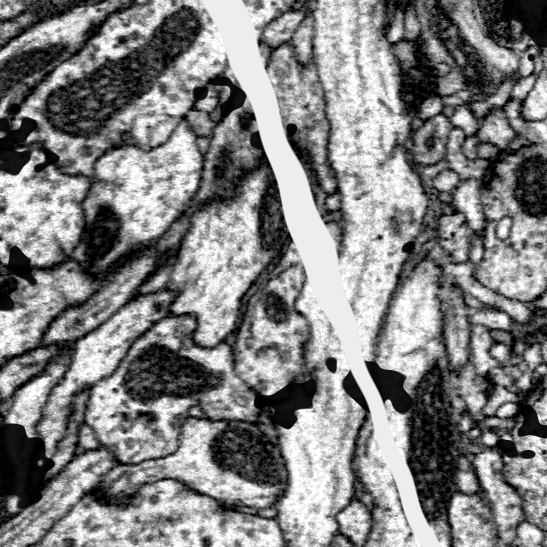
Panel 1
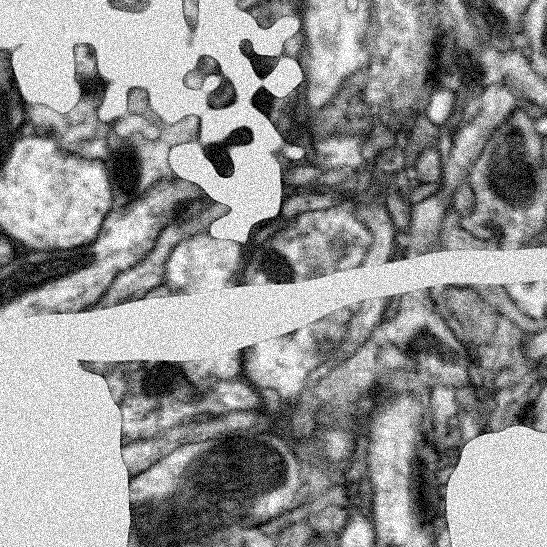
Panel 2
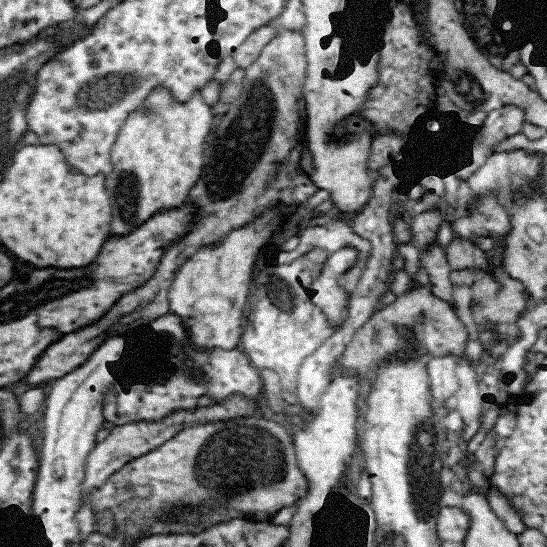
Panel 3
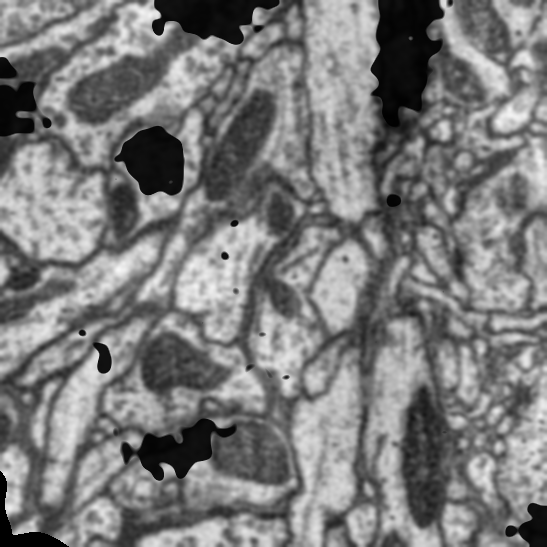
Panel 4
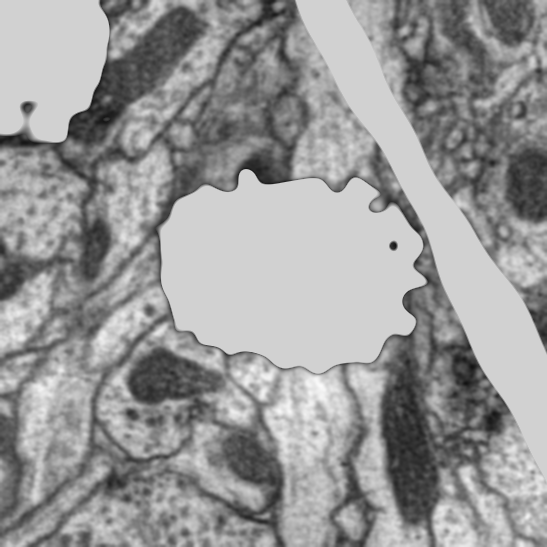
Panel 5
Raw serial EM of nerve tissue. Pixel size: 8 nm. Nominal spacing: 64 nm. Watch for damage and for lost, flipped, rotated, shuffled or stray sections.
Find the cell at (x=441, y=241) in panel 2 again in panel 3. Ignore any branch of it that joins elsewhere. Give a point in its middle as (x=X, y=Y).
(x=461, y=255)

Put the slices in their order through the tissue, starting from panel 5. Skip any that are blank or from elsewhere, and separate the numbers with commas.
5, 1, 4, 3, 2

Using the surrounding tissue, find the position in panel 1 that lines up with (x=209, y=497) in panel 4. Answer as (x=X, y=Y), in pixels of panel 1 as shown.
(x=195, y=503)

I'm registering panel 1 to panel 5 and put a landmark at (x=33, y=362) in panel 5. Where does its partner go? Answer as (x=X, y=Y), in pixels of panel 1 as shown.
(x=29, y=363)

